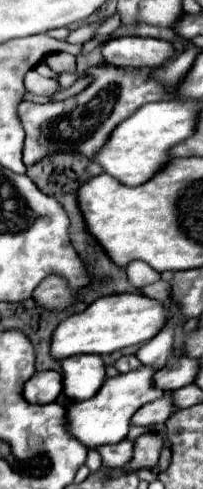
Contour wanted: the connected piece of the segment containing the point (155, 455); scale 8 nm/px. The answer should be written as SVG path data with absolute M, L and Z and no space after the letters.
M145 433L135 439L135 455L129 461L127 469L137 471L141 467L151 469L159 461L159 451L163 447L163 437L159 433Z

